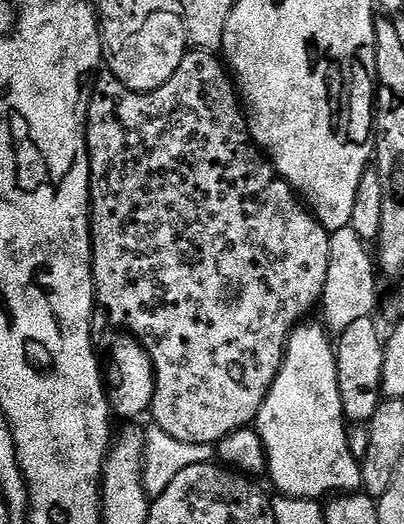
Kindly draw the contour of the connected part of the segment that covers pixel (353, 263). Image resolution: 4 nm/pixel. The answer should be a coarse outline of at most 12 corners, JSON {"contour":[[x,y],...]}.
{"contour":[[350,227],[331,234],[322,324],[340,335],[379,301],[377,261]]}

